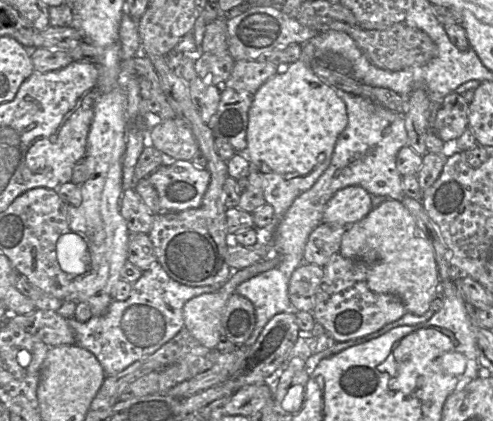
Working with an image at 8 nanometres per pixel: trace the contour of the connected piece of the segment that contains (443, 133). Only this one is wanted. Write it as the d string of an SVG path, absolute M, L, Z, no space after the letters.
M454 91L445 96L437 110L434 127L446 144L454 143L469 126L468 108L469 103L462 94Z

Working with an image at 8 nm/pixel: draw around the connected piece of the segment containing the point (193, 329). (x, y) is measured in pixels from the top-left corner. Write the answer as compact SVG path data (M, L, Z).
M272 247L267 255L252 266L240 270L234 270L228 281L217 291L205 293L188 300L183 307L184 327L203 346L210 350L216 350L216 345L222 335L222 315L224 307L236 287L242 282L272 268L281 262L281 255Z

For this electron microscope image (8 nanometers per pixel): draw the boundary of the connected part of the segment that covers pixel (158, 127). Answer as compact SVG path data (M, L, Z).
M181 119L161 120L149 130L148 141L175 160L191 161L199 146L190 127Z

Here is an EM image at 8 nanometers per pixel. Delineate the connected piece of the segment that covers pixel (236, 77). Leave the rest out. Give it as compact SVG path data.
M236 61L225 84L239 92L254 95L271 77L277 74L277 65L257 61Z

